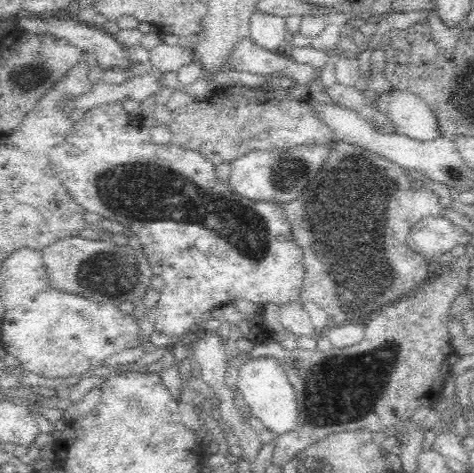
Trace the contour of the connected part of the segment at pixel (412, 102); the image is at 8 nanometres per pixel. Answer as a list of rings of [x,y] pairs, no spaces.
[[[392,89],[389,93],[390,97],[386,99],[388,102],[386,116],[388,118],[388,122],[394,122],[394,124],[398,125],[398,130],[400,130],[402,134],[422,141],[427,141],[432,138],[435,139],[441,136],[441,134],[437,131],[438,122],[436,120],[436,116],[433,113],[433,110],[426,104],[424,99],[417,95],[414,96],[412,91],[408,89]]]

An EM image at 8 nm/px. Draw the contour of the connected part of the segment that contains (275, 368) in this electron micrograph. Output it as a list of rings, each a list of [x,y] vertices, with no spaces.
[[[266,356],[242,360],[236,377],[235,386],[242,393],[243,406],[250,408],[252,416],[258,418],[266,429],[281,435],[291,431],[298,424],[299,409],[295,390],[285,370],[275,358]]]

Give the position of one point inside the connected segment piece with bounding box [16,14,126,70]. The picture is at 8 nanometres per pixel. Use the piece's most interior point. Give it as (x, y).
(109, 54)

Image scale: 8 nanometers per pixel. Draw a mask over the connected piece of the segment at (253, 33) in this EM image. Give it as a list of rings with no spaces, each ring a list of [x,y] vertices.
[[[254,8],[249,20],[249,38],[254,44],[270,51],[277,51],[289,41],[285,17],[279,17],[258,11]]]

